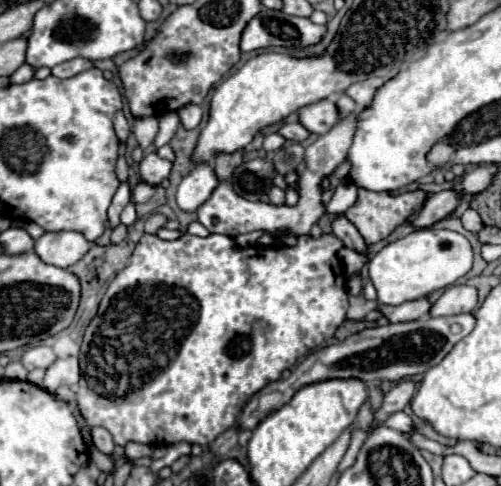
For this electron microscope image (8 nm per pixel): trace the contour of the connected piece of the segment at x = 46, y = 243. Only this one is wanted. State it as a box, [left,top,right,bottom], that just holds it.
[36,231,90,267]

